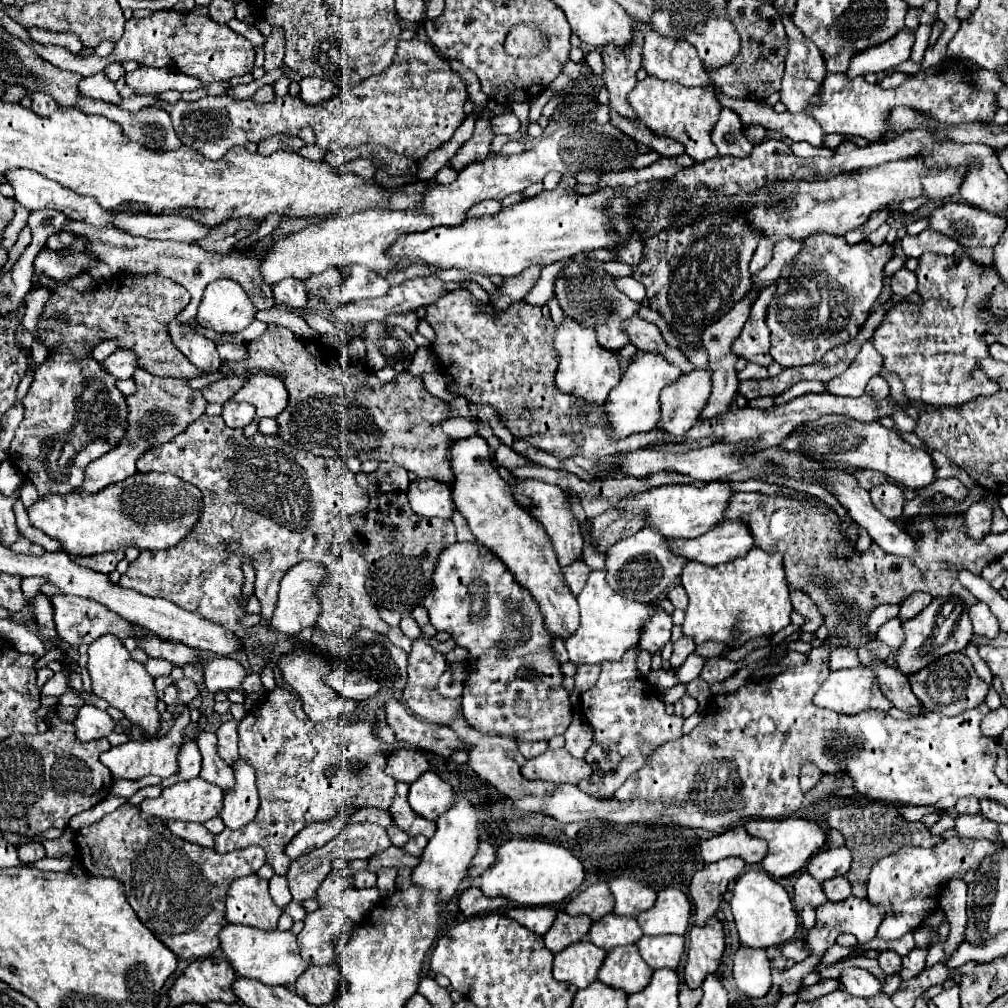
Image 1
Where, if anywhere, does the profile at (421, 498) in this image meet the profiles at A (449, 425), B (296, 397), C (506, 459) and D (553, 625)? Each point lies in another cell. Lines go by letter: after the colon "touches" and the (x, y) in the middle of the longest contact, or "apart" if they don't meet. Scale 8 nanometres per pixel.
A: apart
B: touches (435, 480)
C: apart
D: touches (452, 498)

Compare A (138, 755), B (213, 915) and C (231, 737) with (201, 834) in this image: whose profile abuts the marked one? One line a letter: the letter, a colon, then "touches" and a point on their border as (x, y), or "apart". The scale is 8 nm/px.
A: apart
B: touches (186, 840)
C: apart

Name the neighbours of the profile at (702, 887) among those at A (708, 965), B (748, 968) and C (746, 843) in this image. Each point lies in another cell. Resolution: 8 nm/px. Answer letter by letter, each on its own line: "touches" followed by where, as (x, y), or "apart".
A: touches (705, 923)
B: apart
C: touches (728, 857)

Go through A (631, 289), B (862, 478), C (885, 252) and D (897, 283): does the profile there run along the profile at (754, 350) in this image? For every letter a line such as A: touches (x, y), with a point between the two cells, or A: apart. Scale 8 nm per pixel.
A: apart
B: apart
C: touches (766, 322)
D: apart

